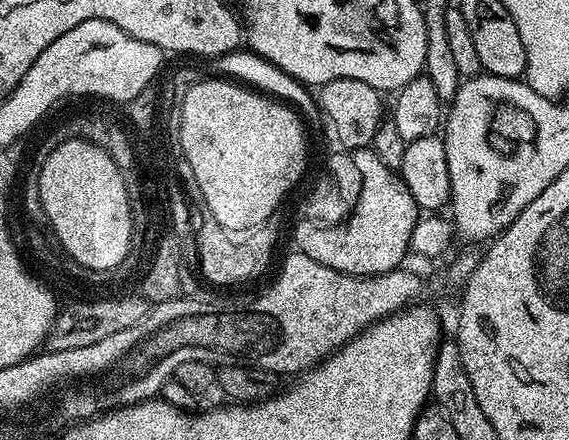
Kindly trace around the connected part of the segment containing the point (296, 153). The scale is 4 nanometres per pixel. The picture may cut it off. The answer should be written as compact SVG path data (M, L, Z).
M213 77L207 82L199 80L184 96L180 103L182 123L178 122L176 126L178 138L182 144L183 156L192 166L192 173L196 176L212 215L216 216L220 224L224 224L224 228L251 230L275 217L274 209L281 204L282 197L297 184L298 177L306 166L303 119L289 105L257 89L247 88L234 80Z

